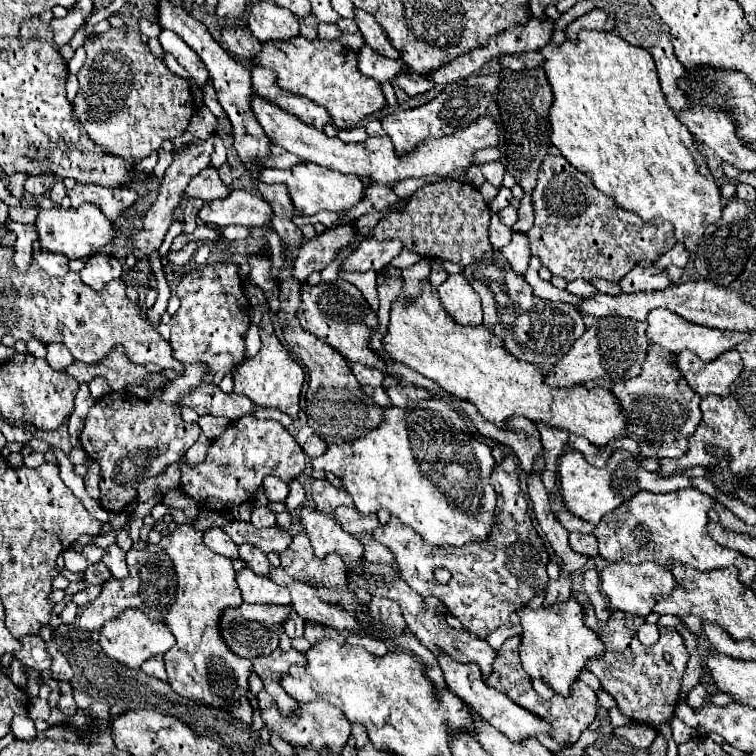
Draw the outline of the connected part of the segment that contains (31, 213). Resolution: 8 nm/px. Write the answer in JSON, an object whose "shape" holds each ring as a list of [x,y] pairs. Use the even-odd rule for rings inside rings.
{"shape":[[[8,207],[8,217],[10,217],[12,221],[30,225],[30,223],[36,221],[38,211],[40,211],[40,209],[36,209],[36,207]]]}

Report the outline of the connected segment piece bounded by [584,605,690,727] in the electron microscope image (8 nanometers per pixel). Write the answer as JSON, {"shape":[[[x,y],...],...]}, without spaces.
{"shape":[[[588,605],[584,621],[596,635],[600,635],[600,639],[604,639],[606,645],[604,655],[600,655],[600,659],[592,659],[588,669],[600,679],[602,689],[616,699],[618,709],[630,719],[650,727],[658,727],[660,723],[670,721],[678,703],[682,673],[690,659],[682,635],[674,627],[660,627],[660,639],[652,647],[644,647],[636,637],[638,627],[644,623],[642,617],[614,611],[610,621],[598,621],[594,607]]]}

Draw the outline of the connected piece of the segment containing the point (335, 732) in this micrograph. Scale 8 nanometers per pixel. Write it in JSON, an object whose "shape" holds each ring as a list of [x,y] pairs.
{"shape":[[[266,691],[258,693],[258,703],[260,703],[260,713],[266,723],[266,729],[278,731],[284,741],[288,741],[296,747],[308,747],[318,753],[326,753],[326,749],[328,749],[328,753],[340,753],[340,749],[344,747],[344,743],[350,737],[350,721],[344,717],[344,713],[338,707],[332,707],[332,703],[328,703],[324,699],[316,699],[312,703],[298,703],[294,719],[280,715],[278,703]]]}

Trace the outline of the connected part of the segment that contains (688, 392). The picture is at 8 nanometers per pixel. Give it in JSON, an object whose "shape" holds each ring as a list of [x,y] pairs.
{"shape":[[[650,345],[646,361],[642,365],[642,373],[628,381],[604,381],[596,379],[590,383],[584,383],[584,387],[606,387],[610,389],[620,405],[624,407],[624,413],[630,421],[630,431],[636,435],[648,435],[654,445],[642,447],[644,457],[680,457],[688,451],[688,437],[696,431],[702,413],[700,413],[700,395],[688,387],[684,375],[676,371],[676,353],[664,351],[660,345]]]}

